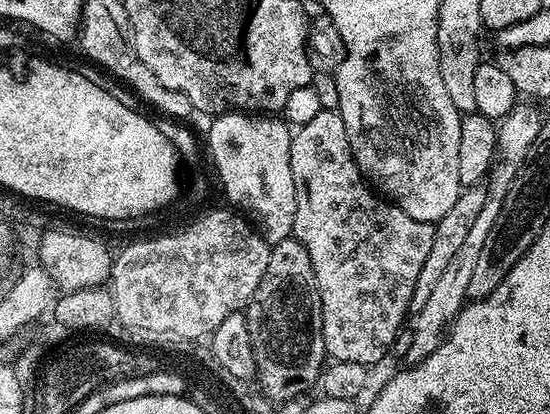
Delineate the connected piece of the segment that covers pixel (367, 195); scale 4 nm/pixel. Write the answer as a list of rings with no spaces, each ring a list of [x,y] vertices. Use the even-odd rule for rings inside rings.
[[[323,109],[315,116],[314,119],[309,119],[309,123],[298,126],[291,134],[291,154],[289,155],[289,163],[291,164],[291,170],[293,171],[293,179],[295,180],[295,218],[293,219],[293,236],[299,240],[302,245],[309,251],[309,259],[313,263],[313,275],[315,276],[315,282],[319,288],[319,306],[321,307],[321,315],[323,316],[323,348],[328,358],[336,361],[348,361],[349,363],[361,363],[362,365],[370,365],[372,367],[378,366],[379,360],[386,355],[391,349],[391,344],[395,341],[395,336],[399,333],[399,328],[404,328],[405,322],[409,317],[409,310],[411,309],[411,300],[413,299],[413,287],[417,287],[417,275],[421,275],[421,266],[425,263],[425,258],[429,255],[429,247],[433,245],[433,235],[435,234],[434,224],[430,221],[418,221],[413,219],[413,215],[405,215],[405,211],[401,211],[398,205],[394,203],[388,203],[368,182],[365,180],[362,173],[359,172],[359,164],[355,161],[355,156],[351,154],[351,148],[349,147],[349,139],[347,138],[347,132],[345,131],[345,123],[341,119],[341,115],[334,109]]]

